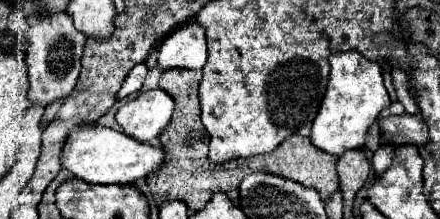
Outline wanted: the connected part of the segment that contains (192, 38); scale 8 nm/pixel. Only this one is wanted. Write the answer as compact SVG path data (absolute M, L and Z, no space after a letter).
M188 23L168 35L160 47L160 69L202 69L208 59L206 31L202 25Z

